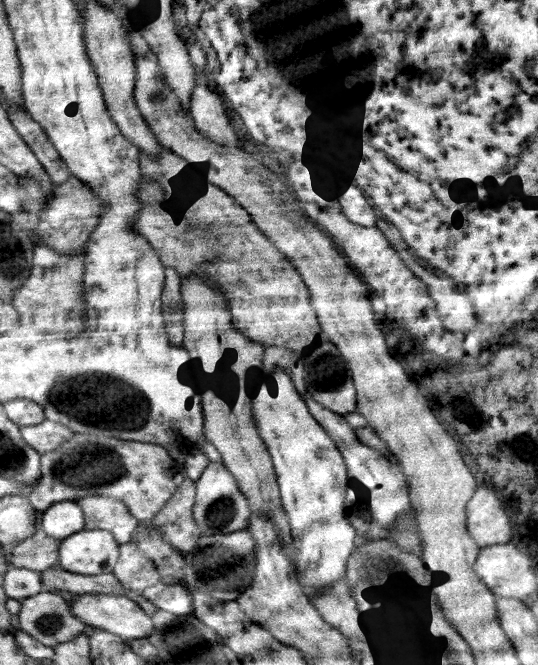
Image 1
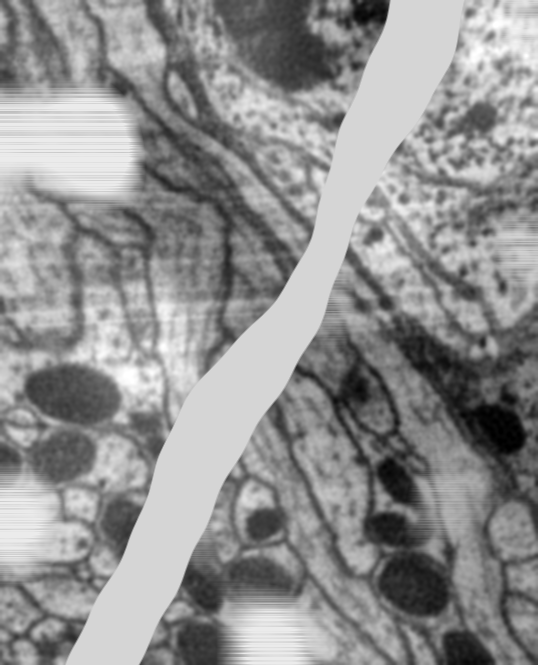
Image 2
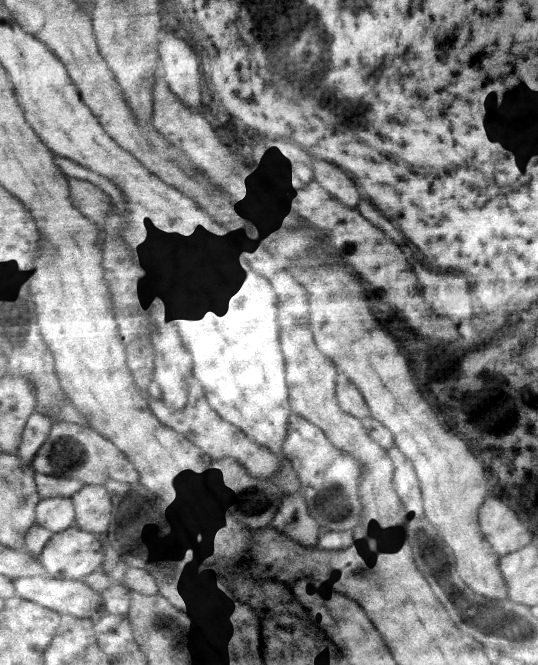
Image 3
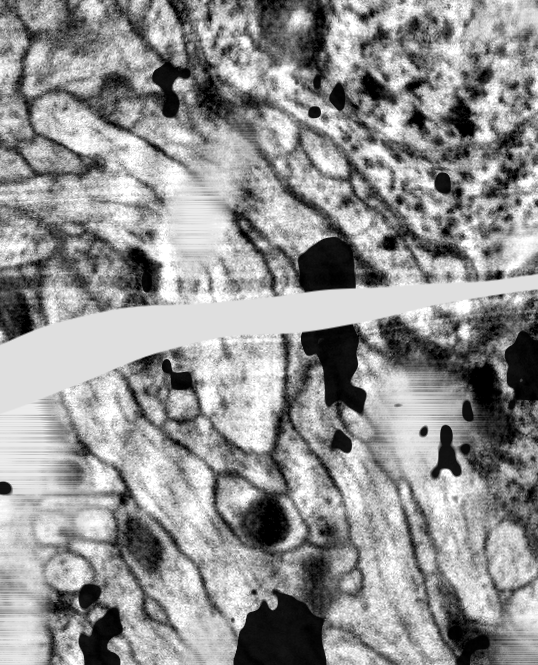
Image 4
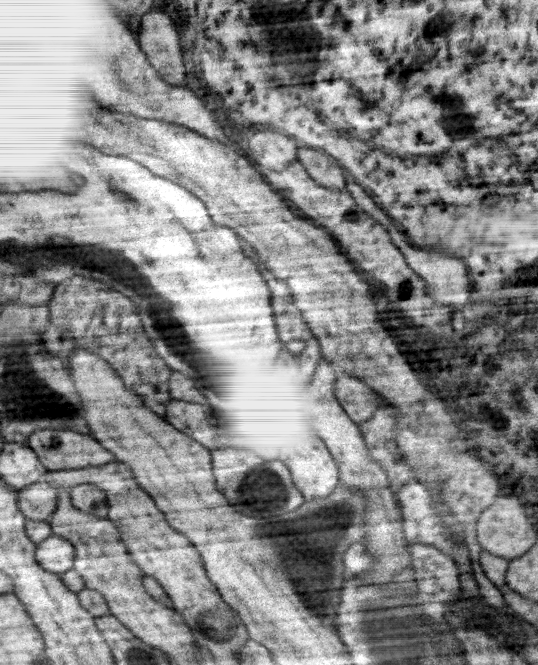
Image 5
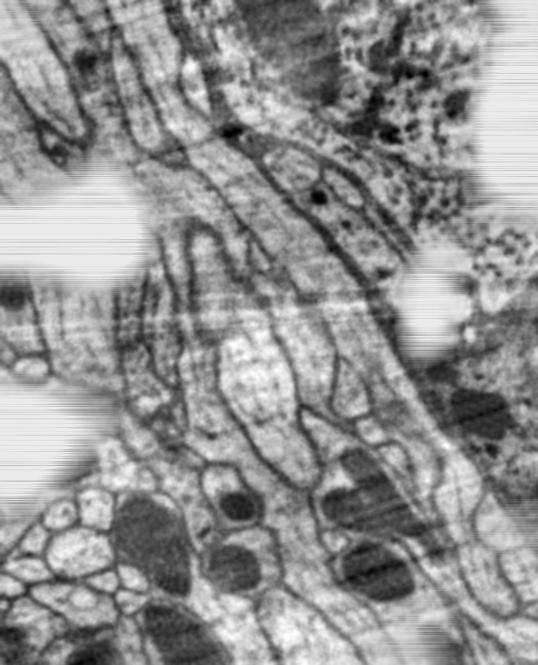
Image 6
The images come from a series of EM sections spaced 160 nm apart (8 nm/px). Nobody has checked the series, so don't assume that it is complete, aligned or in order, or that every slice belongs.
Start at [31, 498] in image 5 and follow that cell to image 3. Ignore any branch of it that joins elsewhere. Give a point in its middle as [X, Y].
[55, 514]

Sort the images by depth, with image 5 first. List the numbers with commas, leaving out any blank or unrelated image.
5, 4, 3, 6, 2, 1

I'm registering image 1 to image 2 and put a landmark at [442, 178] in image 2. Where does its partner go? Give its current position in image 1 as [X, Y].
[425, 170]

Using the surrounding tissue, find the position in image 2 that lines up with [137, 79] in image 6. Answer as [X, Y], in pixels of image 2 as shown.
[111, 68]

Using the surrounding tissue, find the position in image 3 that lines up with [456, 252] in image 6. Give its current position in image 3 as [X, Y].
[456, 252]

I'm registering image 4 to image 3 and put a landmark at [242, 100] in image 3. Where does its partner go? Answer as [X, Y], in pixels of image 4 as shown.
[236, 68]

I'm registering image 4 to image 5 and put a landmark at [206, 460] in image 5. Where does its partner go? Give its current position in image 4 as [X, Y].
[210, 482]

